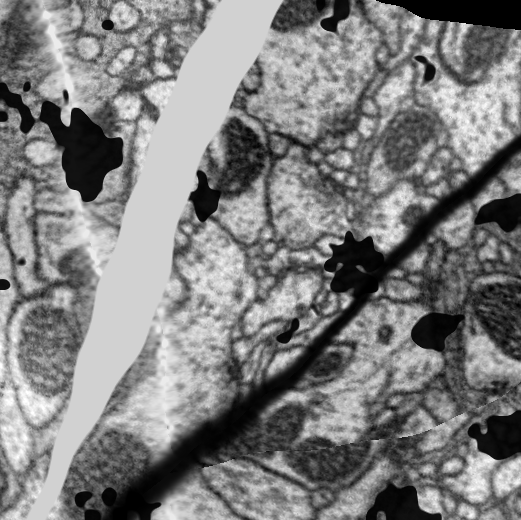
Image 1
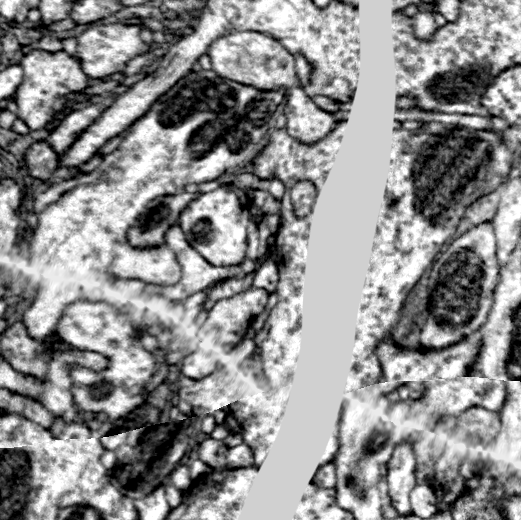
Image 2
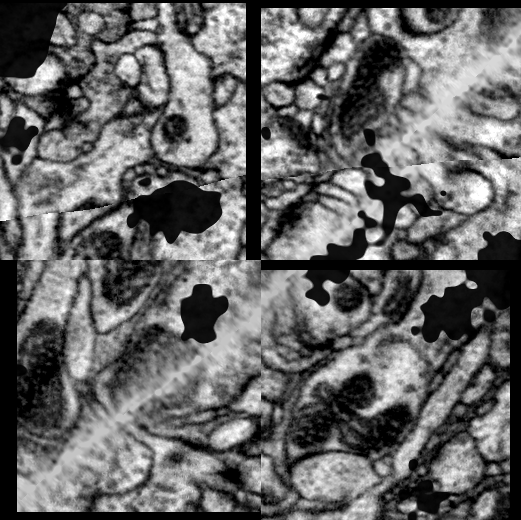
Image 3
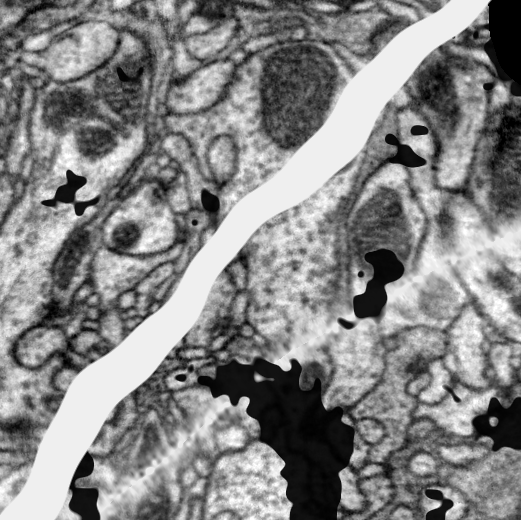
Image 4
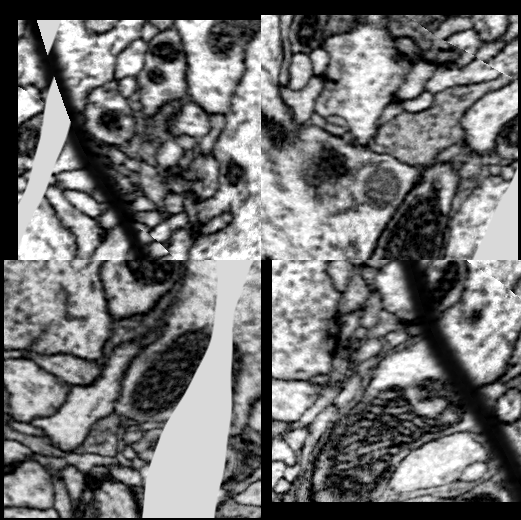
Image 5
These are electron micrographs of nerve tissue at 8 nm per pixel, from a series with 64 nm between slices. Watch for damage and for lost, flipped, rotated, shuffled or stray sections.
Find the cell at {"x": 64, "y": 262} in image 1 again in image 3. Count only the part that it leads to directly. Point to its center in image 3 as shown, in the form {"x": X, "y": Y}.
{"x": 50, "y": 191}

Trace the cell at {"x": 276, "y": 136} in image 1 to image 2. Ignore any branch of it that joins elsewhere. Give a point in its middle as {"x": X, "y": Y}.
{"x": 324, "y": 477}

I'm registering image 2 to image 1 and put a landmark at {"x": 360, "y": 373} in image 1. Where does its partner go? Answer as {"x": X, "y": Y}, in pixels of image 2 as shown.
{"x": 125, "y": 202}

